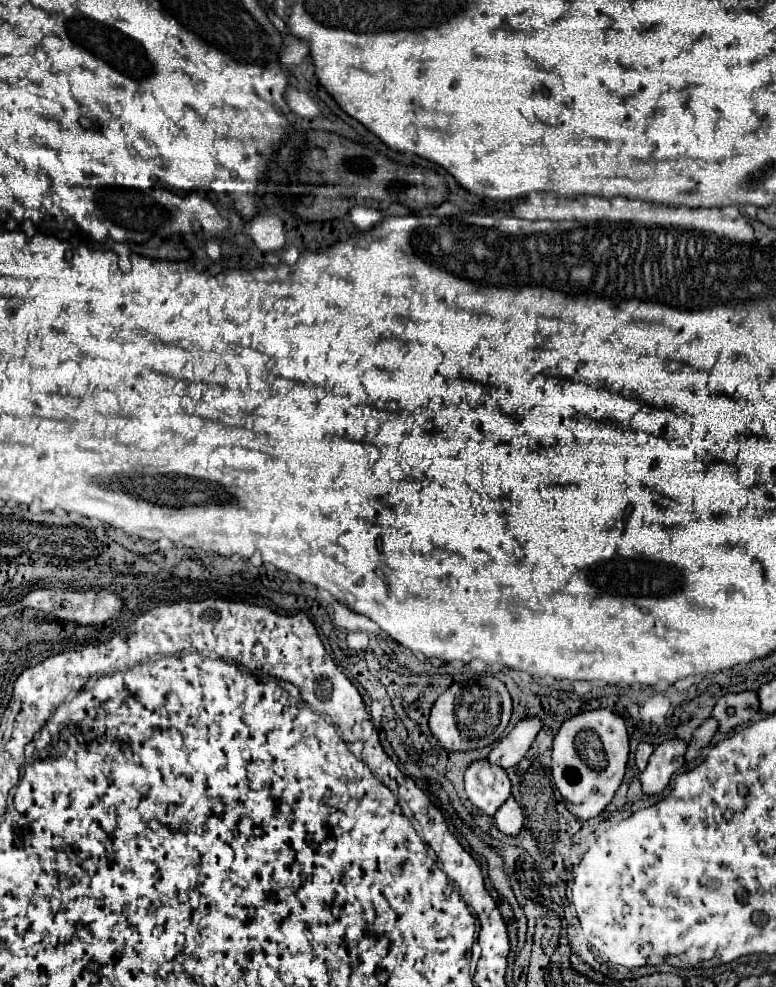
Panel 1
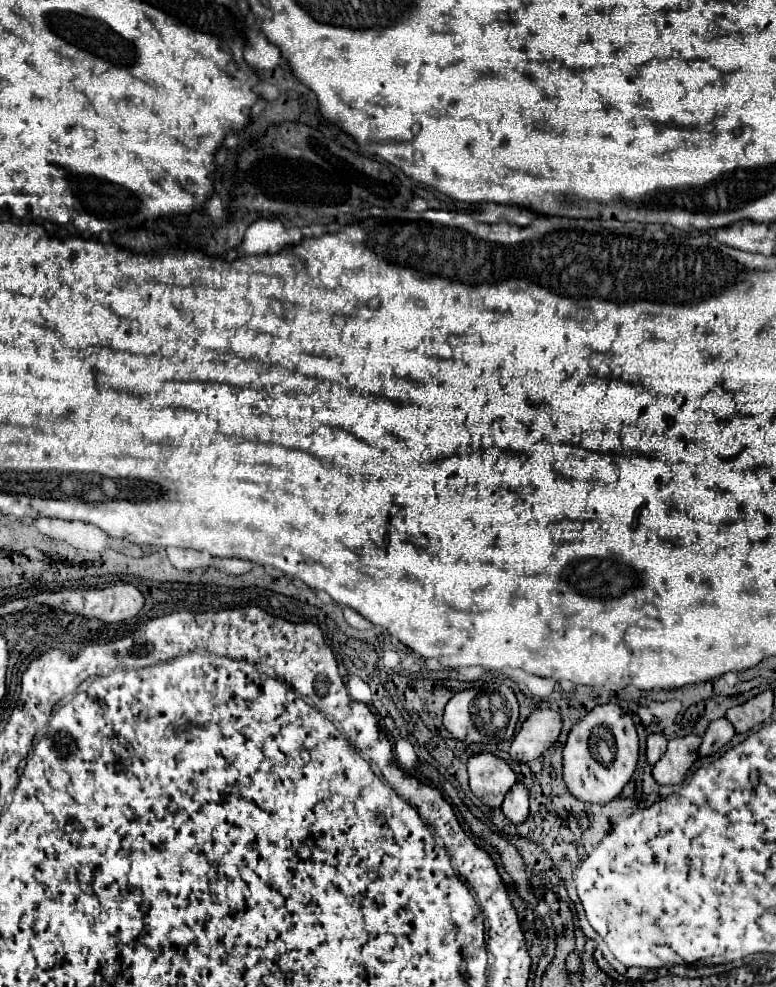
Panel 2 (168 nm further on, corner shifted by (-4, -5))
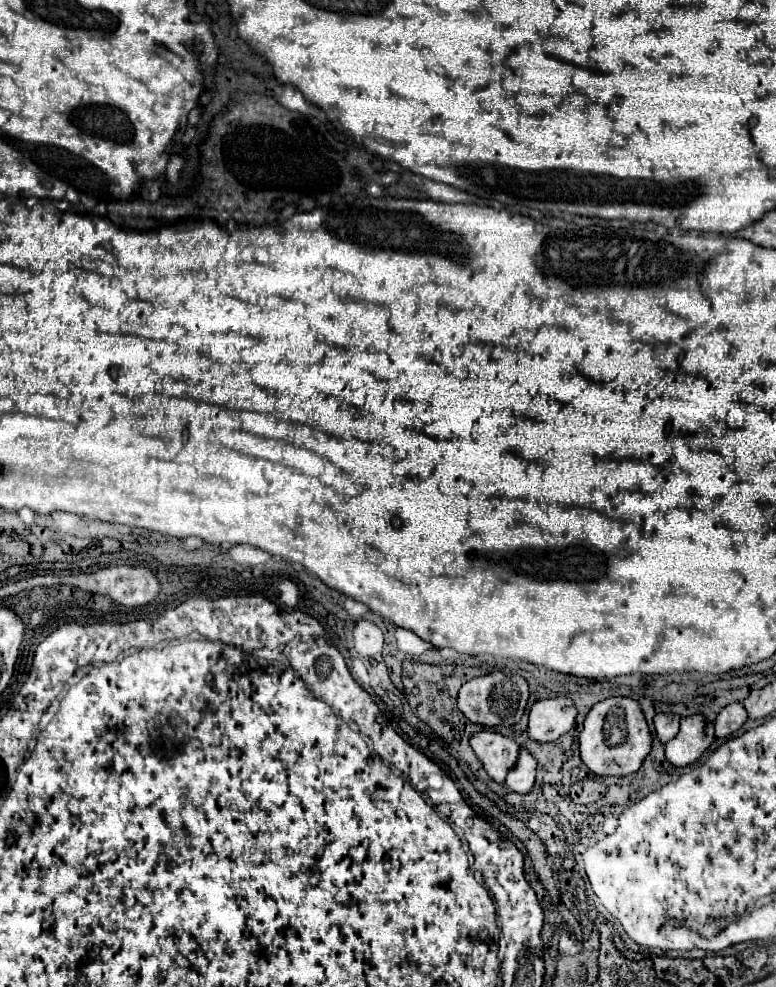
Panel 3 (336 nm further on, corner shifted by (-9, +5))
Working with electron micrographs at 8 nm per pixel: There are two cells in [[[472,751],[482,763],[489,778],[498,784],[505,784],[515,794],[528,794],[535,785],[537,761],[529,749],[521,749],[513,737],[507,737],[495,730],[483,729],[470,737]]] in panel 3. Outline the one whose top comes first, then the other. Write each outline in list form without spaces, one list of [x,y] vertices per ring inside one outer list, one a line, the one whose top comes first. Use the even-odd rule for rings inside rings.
[[[483,729],[470,737],[472,751],[482,763],[489,778],[498,784],[505,784],[505,779],[518,761],[520,746],[513,737],[507,737],[495,730]]]
[[[521,749],[518,761],[506,776],[505,786],[515,794],[528,794],[534,788],[536,775],[536,759],[529,749]]]

